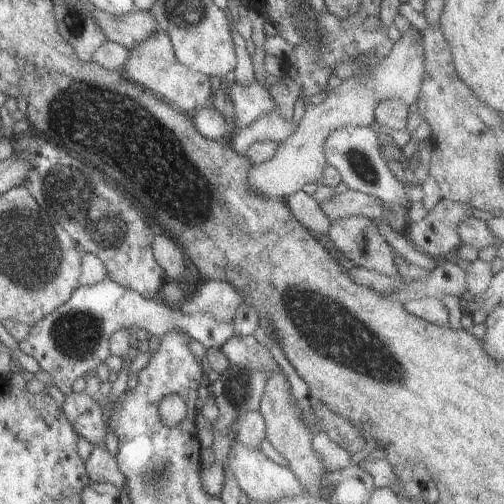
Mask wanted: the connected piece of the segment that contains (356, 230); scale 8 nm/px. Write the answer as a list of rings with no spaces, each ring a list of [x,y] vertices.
[[[347,216],[331,222],[329,240],[359,268],[375,270],[385,276],[397,276],[393,266],[393,248],[379,234],[377,222],[367,216]]]

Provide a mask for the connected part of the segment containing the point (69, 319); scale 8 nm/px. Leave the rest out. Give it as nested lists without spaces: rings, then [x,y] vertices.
[[[105,278],[103,282],[91,286],[77,286],[75,292],[71,292],[71,296],[59,308],[55,308],[55,312],[49,312],[49,316],[29,328],[29,334],[19,342],[19,350],[27,356],[33,356],[39,368],[51,374],[53,386],[67,396],[73,392],[71,384],[75,378],[95,370],[99,362],[109,356],[109,336],[127,328],[145,330],[149,336],[155,334],[157,338],[163,338],[173,330],[185,332],[185,336],[197,340],[207,350],[221,348],[227,340],[233,338],[233,322],[217,322],[215,318],[203,314],[187,316],[163,300],[147,300],[139,292],[133,292],[131,288],[119,286],[117,282]]]

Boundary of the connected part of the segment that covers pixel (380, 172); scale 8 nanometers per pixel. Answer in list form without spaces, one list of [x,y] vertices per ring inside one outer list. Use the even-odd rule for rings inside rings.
[[[355,126],[337,128],[327,136],[325,146],[323,146],[323,154],[325,154],[327,166],[333,166],[339,172],[341,182],[349,190],[363,192],[363,194],[379,198],[387,206],[389,226],[399,234],[405,232],[405,228],[409,224],[407,210],[403,206],[407,202],[407,196],[403,192],[403,184],[395,178],[395,174],[387,166],[387,160],[381,154],[381,146],[377,142],[377,132],[373,132],[369,126],[367,128],[355,128]]]

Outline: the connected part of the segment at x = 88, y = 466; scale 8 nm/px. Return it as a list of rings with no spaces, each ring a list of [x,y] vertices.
[[[95,444],[91,454],[85,460],[85,470],[91,484],[113,484],[125,488],[125,476],[119,472],[117,462],[105,450],[105,444]]]

